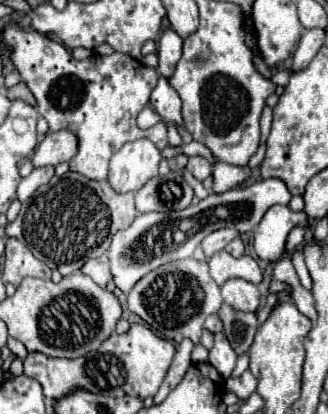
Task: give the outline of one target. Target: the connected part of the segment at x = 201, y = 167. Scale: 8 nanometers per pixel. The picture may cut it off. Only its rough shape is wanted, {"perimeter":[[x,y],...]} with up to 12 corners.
{"perimeter":[[190,157],[188,169],[198,181],[212,175],[204,157]]}

